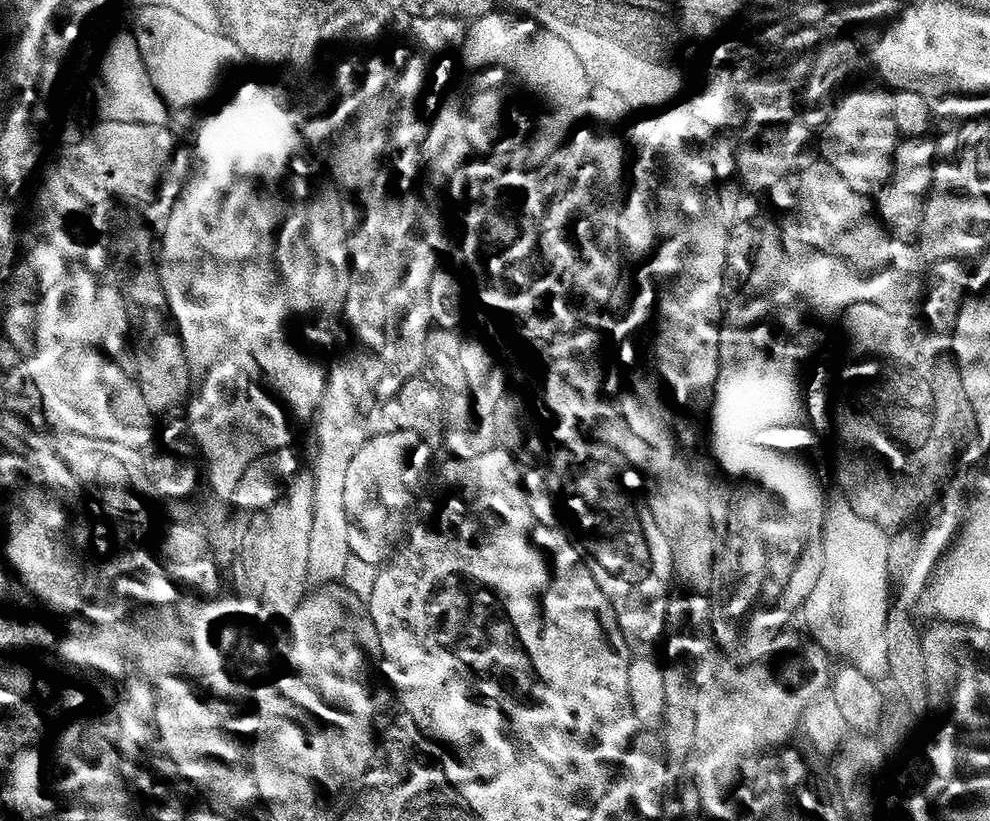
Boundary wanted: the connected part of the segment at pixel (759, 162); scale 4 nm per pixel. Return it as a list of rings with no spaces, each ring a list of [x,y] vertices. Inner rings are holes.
[[[789,122],[783,126],[769,127],[761,132],[764,132],[761,136],[756,136],[753,140],[746,141],[741,148],[735,149],[736,175],[749,193],[771,193],[772,187],[779,180],[791,175],[792,172],[801,172],[809,168],[811,164],[817,163],[814,132],[809,125],[803,122]]]

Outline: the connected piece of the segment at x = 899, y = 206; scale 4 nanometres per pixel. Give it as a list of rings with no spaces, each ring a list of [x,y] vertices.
[[[904,138],[897,145],[896,157],[892,160],[892,177],[878,196],[878,201],[880,200],[878,216],[893,241],[915,241],[919,237],[924,204],[928,200],[928,191],[932,188],[932,175],[936,169],[937,159],[935,139]]]

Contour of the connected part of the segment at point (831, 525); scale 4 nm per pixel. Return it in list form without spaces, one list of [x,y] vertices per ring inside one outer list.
[[[836,488],[829,491],[825,499],[823,514],[823,554],[822,573],[817,585],[811,590],[800,611],[809,636],[816,644],[822,645],[831,655],[838,654],[849,665],[853,666],[866,678],[875,683],[881,683],[889,677],[888,645],[886,637],[887,614],[892,607],[891,576],[889,574],[889,546],[891,535],[887,529],[862,518],[844,496]]]

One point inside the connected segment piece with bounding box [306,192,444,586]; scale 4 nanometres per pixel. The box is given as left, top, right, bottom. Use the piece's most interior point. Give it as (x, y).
(393, 253)

